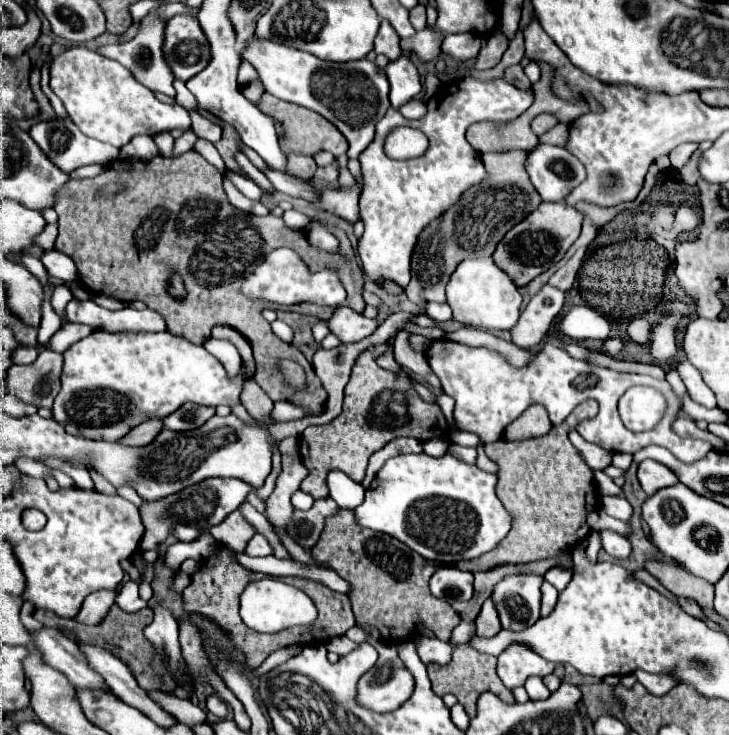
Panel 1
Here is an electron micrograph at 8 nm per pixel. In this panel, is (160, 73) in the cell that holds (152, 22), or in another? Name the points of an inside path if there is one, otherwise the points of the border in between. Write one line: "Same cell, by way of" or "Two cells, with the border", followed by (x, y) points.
Same cell, by way of (154, 48)

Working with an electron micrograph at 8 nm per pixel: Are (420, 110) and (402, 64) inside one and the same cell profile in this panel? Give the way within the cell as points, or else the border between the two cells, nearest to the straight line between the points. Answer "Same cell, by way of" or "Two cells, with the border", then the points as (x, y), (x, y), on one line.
Two cells, with the border (399, 109), (404, 104), (406, 104), (406, 102), (420, 98)

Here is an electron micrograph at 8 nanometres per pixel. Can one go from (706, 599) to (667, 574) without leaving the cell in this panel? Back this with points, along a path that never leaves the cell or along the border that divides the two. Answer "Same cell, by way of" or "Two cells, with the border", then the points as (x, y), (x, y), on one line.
Same cell, by way of (687, 587)

